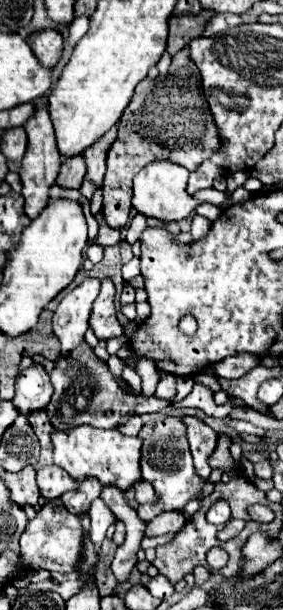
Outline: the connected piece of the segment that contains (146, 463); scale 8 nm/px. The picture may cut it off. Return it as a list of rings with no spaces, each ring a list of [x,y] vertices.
[[[167,415],[161,421],[147,423],[141,431],[141,437],[145,439],[141,449],[141,473],[143,473],[143,479],[147,479],[159,495],[157,505],[141,505],[137,509],[137,515],[143,523],[149,523],[161,511],[181,511],[189,499],[205,497],[213,491],[213,483],[201,481],[195,473],[193,457],[185,437],[185,425],[181,423],[179,417]]]

